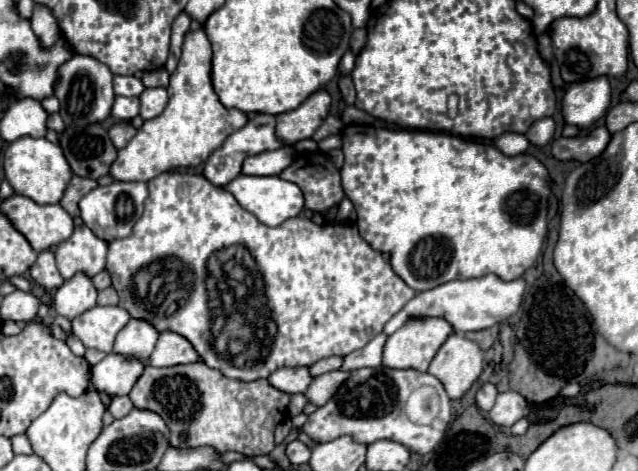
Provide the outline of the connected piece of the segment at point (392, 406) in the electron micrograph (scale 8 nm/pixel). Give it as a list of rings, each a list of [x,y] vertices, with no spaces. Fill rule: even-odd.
[[[366,367],[366,369],[352,371],[350,381],[346,381],[326,405],[318,407],[312,415],[308,415],[308,421],[304,423],[302,431],[310,435],[316,443],[326,443],[340,435],[352,435],[356,441],[364,445],[370,445],[380,439],[390,439],[390,441],[402,443],[414,453],[426,455],[442,441],[450,419],[452,419],[452,399],[446,395],[444,385],[434,375],[420,373],[416,369],[388,369],[388,367],[370,369]],[[422,385],[436,387],[440,395],[442,409],[438,413],[438,419],[432,425],[412,423],[404,413],[404,403],[408,401],[410,393]]]

